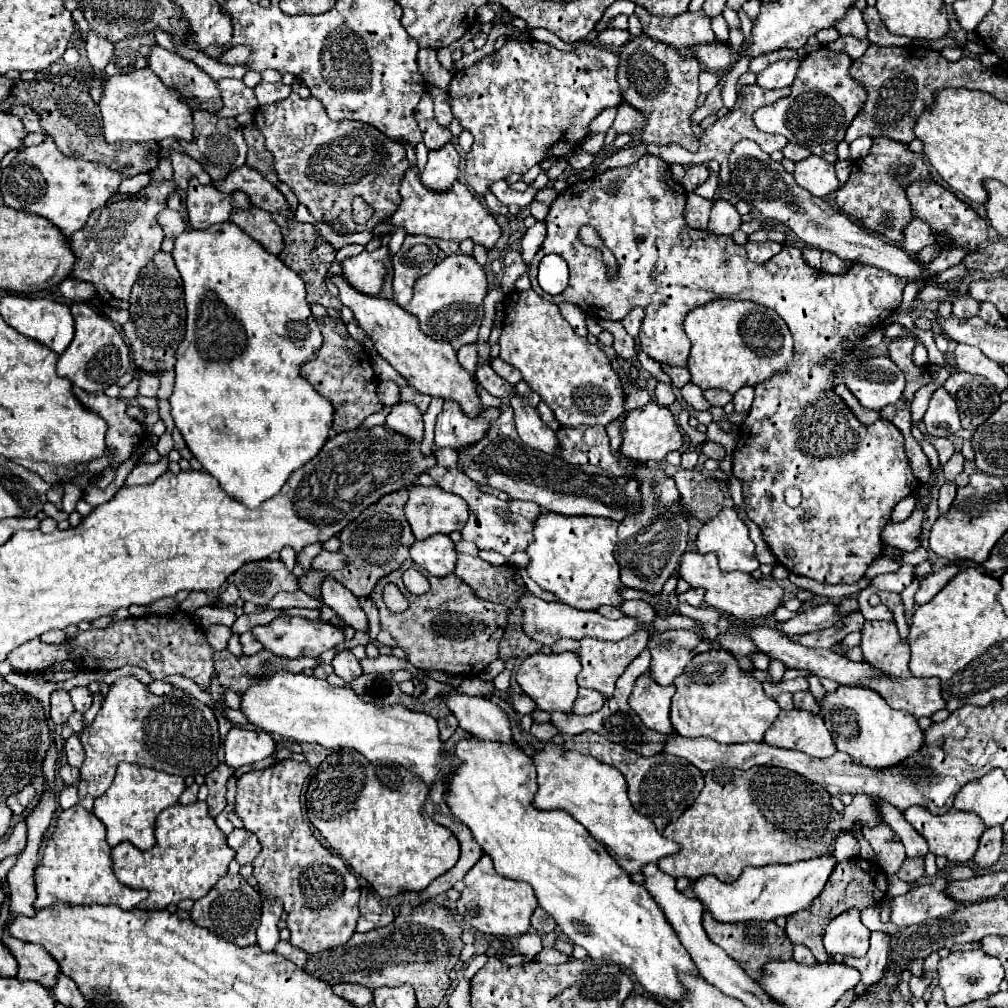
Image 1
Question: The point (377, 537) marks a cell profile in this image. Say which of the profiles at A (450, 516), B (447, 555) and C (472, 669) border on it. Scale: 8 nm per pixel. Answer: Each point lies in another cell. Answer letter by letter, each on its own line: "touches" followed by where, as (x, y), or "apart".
A: touches (406, 519)
B: touches (409, 548)
C: touches (387, 575)

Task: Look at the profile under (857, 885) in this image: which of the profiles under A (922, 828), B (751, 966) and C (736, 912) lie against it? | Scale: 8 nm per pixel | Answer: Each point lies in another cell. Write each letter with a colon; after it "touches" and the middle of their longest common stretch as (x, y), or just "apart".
A: apart
B: touches (787, 936)
C: touches (816, 897)

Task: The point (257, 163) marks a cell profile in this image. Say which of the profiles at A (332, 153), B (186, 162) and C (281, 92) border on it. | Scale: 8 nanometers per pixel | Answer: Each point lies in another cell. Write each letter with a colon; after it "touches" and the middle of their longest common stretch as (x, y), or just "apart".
A: touches (268, 150)
B: apart
C: apart

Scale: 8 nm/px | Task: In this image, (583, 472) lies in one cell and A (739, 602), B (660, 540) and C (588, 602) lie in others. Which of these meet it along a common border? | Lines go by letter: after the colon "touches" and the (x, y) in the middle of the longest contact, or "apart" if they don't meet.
A: apart
B: touches (641, 498)
C: touches (581, 515)

